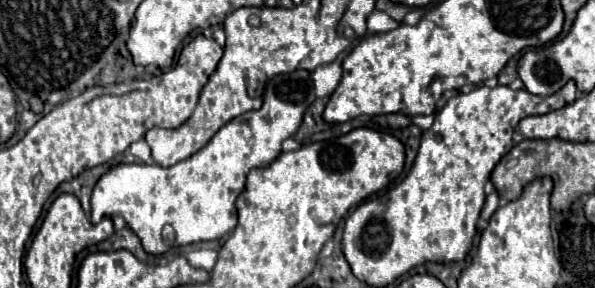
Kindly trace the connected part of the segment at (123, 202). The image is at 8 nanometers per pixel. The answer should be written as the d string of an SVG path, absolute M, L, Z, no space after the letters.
M294 70L290 74L280 74L274 76L266 84L264 92L264 104L260 110L246 112L228 124L224 124L216 136L196 154L190 158L174 164L174 166L158 166L158 164L118 164L112 170L108 170L104 176L94 186L92 192L92 222L100 222L104 216L122 216L126 220L126 226L140 238L144 250L148 254L164 254L172 245L172 228L176 232L174 244L184 246L192 242L202 242L202 240L220 240L228 232L234 230L236 226L236 198L244 190L246 174L252 168L262 168L268 166L280 152L282 152L282 142L290 138L306 112L306 108L314 102L314 88L310 80L308 70Z

